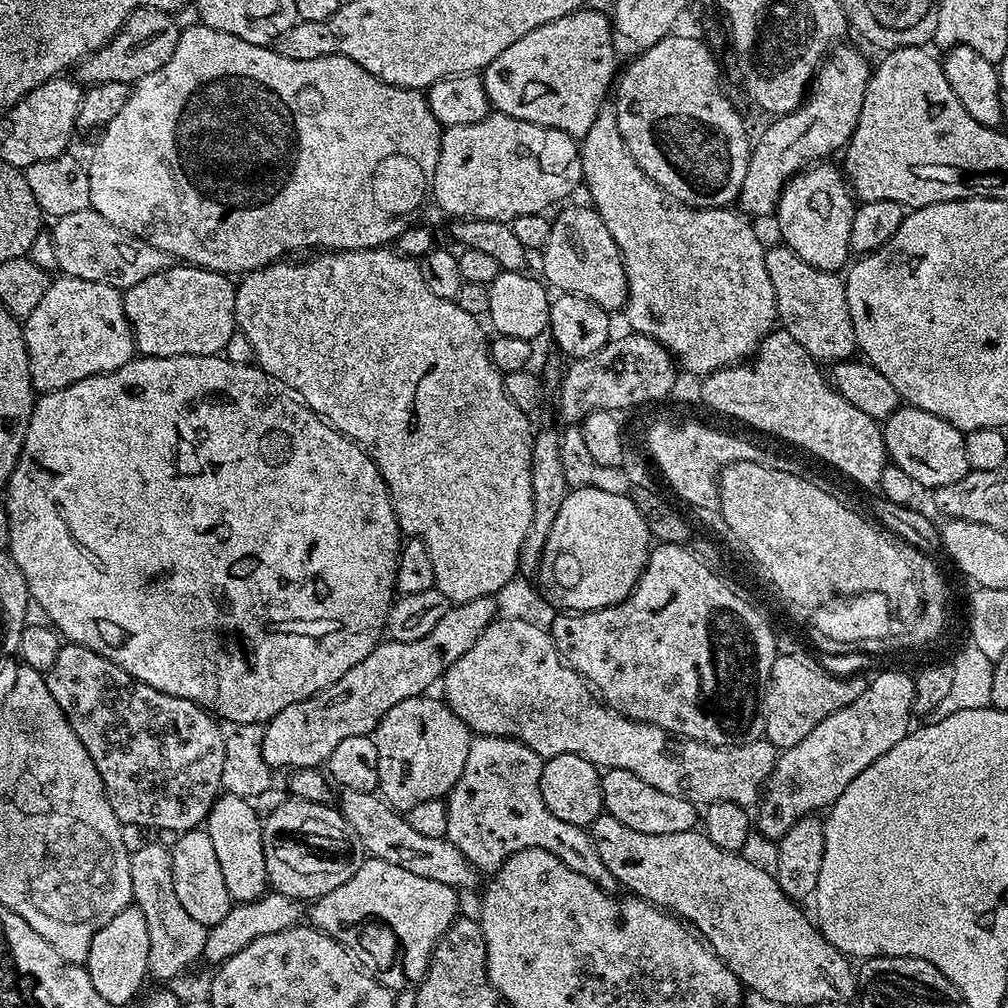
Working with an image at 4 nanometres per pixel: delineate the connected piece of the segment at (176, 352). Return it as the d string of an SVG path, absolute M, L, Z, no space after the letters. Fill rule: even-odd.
M183 262L123 293L134 348L140 356L219 356L238 330L234 314L236 284L225 273Z

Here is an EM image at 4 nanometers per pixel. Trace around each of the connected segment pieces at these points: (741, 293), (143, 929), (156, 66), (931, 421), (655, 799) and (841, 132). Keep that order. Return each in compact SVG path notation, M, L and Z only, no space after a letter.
M605 106L600 109L599 114L594 118L594 126L590 126L588 133L579 141L579 146L584 171L583 187L585 189L588 187L588 196L592 199L589 200L591 207L596 209L602 222L606 222L606 230L610 230L614 242L618 242L620 256L624 259L626 282L628 283L628 303L624 305L622 312L623 315L628 315L629 325L627 327L633 332L640 332L644 336L654 338L659 344L666 346L678 361L679 367L683 371L685 368L686 371L693 372L697 378L706 377L710 373L718 371L719 368L727 368L733 364L747 361L755 353L756 347L763 342L764 337L773 331L778 320L774 286L770 282L770 274L766 270L766 258L764 257L766 244L760 241L759 234L747 224L749 221L731 207L691 208L686 206L682 202L670 198L670 194L666 194L653 180L646 178L646 174L642 174L640 167L634 162L630 150L626 150L626 142L622 142L615 107Z
M136 903L125 906L94 934L94 942L90 942L90 954L86 965L90 974L90 982L94 982L94 990L102 994L109 1006L135 1001L141 995L148 970L148 927L146 914Z
M135 8L109 44L75 65L75 79L84 86L102 82L134 85L142 78L146 78L146 74L154 74L154 70L162 70L162 66L170 62L170 54L174 54L174 46L178 46L181 31L176 25L173 13L163 12L157 8Z
M901 406L894 414L890 414L888 420L883 421L884 445L888 451L888 459L893 465L900 467L913 480L916 486L935 490L942 486L950 486L950 482L958 482L970 471L966 462L965 433L958 431L950 422L938 418L921 408Z
M609 768L601 775L600 785L604 812L618 818L622 826L630 826L630 830L638 830L641 834L682 834L697 827L697 805L686 798L674 798L674 794L666 794L658 790L658 786L650 786L650 782L642 782L642 778L638 778L638 774L630 774L630 770Z
M848 42L829 51L804 103L790 114L775 117L772 125L757 140L755 137L748 154L746 178L742 178L738 197L741 213L749 217L771 217L780 203L780 195L793 176L815 165L821 158L831 157L828 156L831 152L839 153L847 145L854 134L854 126L858 126L858 114L862 114L862 98L866 98L869 75L867 58L858 49L851 48Z

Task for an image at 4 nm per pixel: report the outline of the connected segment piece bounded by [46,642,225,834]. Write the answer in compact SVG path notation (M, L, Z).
M61 643L58 659L55 660L54 666L50 666L50 670L46 673L46 679L50 686L50 694L54 694L54 702L58 702L58 706L62 706L62 714L66 714L66 722L70 722L74 734L78 734L78 742L82 742L82 746L86 746L86 754L90 754L90 759L94 761L94 766L104 783L104 793L110 802L110 810L114 810L121 825L133 824L145 830L165 828L168 832L174 832L173 834L181 834L192 829L199 829L207 821L212 803L222 792L222 766L225 757L222 730L212 713L205 712L203 708L186 698L174 698L170 694L162 694L158 690L154 690L154 686L146 686L146 682L135 680L133 676L126 674L126 670L122 670L114 662L102 658L102 654L94 654L94 650L81 644Z

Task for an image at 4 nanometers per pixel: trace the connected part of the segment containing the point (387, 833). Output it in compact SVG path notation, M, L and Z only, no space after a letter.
M349 788L343 789L339 796L339 810L346 818L346 822L354 826L354 834L358 834L364 851L369 857L382 862L394 862L394 866L402 866L402 870L410 870L410 874L418 874L421 878L442 882L457 890L477 887L477 869L473 868L466 854L458 850L458 846L454 846L446 838L430 838L427 834L414 830L414 826L410 826L407 815L390 807L383 796L376 792Z

